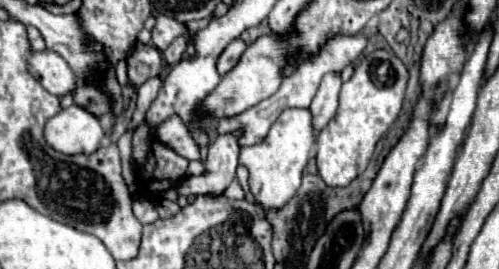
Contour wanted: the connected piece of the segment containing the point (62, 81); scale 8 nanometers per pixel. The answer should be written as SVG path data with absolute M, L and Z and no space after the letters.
M52 50L32 52L28 60L28 70L50 94L58 98L72 94L78 86L72 68L66 64L66 60L60 54Z

